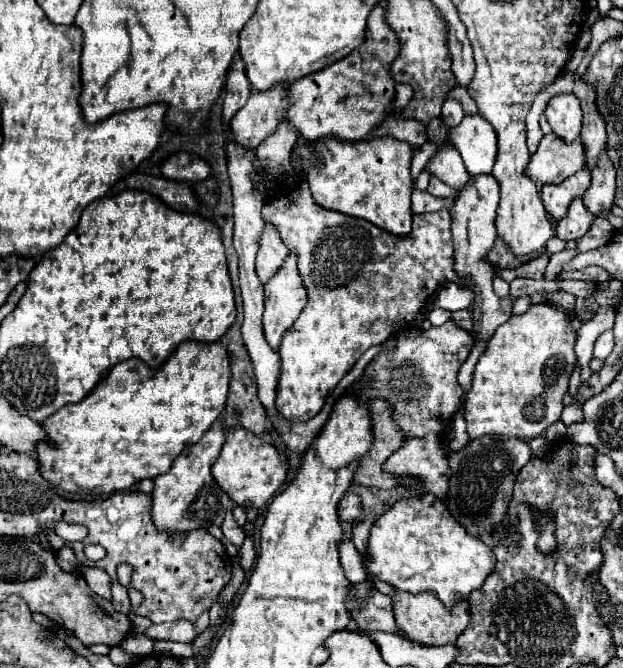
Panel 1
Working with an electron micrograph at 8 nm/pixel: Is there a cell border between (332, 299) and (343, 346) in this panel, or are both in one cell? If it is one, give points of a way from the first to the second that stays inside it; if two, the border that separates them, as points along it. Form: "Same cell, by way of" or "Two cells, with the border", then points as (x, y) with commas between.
Same cell, by way of (328, 303), (340, 346)

